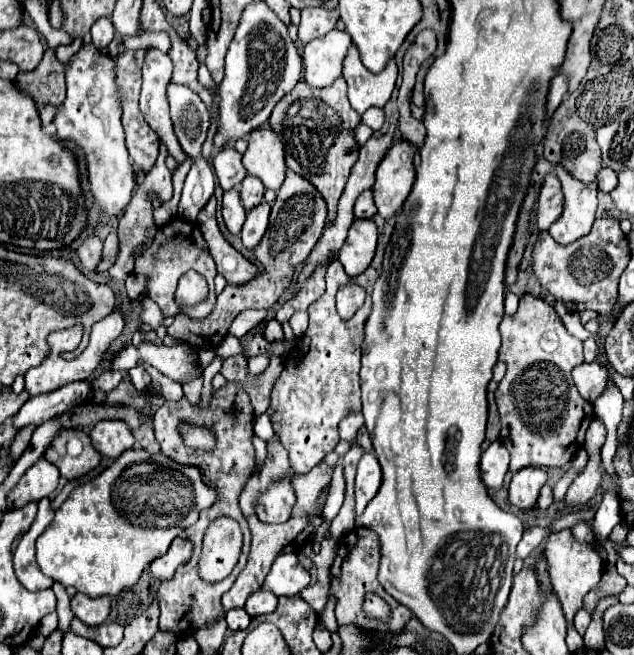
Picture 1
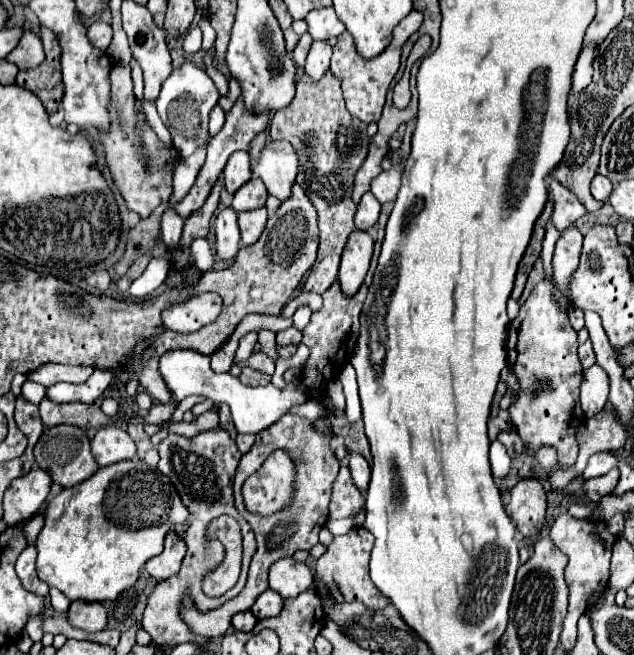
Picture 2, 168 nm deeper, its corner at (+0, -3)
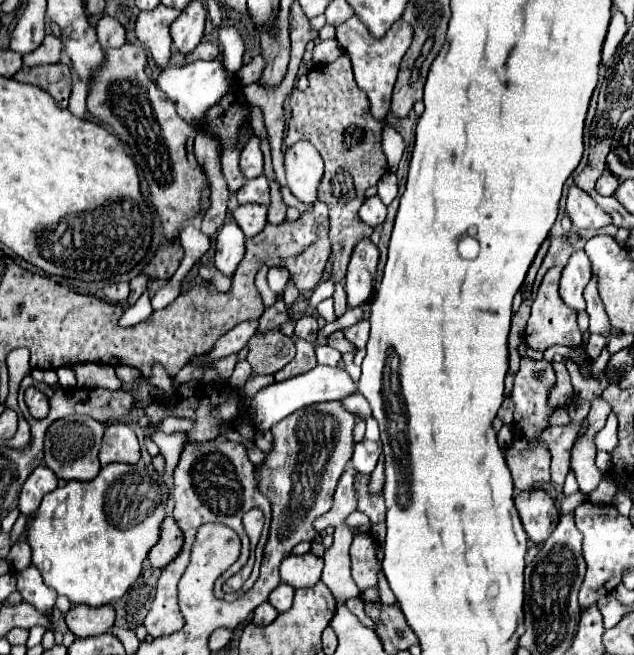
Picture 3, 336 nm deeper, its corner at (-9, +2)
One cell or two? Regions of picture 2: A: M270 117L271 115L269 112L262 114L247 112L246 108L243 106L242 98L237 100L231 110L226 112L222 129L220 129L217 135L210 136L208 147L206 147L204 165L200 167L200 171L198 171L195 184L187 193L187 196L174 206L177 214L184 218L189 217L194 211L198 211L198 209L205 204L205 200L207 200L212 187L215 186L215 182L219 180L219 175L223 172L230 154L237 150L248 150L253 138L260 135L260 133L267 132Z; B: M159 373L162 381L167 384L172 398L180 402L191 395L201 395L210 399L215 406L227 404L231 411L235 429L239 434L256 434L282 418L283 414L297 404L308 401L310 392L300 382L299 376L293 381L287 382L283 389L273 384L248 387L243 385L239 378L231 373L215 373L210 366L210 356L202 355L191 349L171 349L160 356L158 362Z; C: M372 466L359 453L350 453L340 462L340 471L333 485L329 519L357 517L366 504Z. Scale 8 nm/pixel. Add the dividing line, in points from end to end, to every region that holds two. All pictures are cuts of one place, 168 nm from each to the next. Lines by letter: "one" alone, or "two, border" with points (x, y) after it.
A: one
B: one
C: two, border (347, 460), (352, 481), (364, 495)

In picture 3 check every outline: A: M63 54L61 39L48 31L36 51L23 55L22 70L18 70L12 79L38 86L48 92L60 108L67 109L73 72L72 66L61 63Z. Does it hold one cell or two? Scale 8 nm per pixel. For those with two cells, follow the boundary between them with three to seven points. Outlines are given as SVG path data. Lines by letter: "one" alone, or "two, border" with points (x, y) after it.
A: two, border (60, 63), (41, 65), (23, 67)

